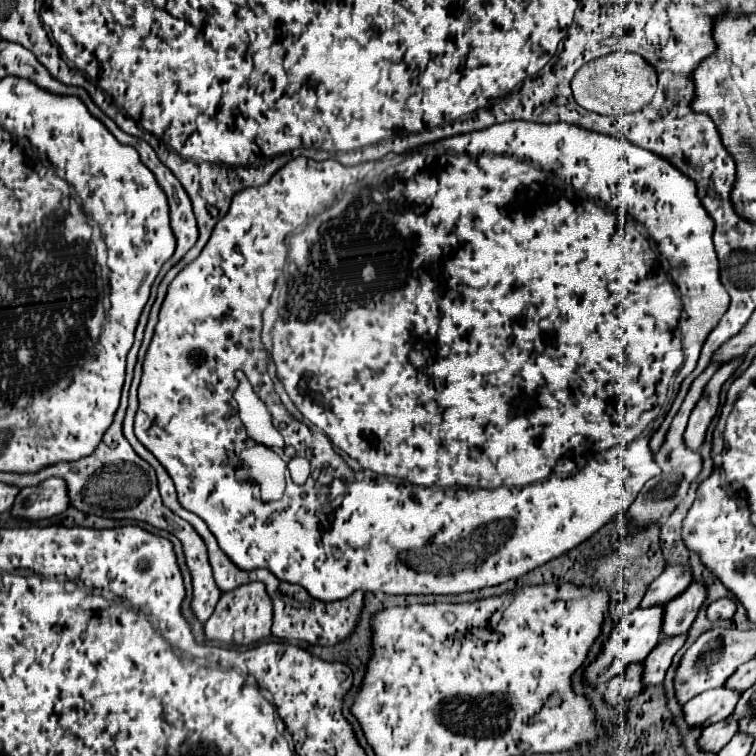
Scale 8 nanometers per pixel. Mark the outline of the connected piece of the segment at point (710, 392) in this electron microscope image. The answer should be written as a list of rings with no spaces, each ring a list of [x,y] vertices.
[[[734,359],[734,361],[724,363],[724,365],[712,375],[712,379],[706,383],[704,393],[702,393],[702,397],[698,399],[696,407],[692,409],[690,419],[688,419],[688,425],[686,425],[686,431],[684,431],[686,447],[698,451],[700,445],[704,443],[706,429],[708,429],[712,417],[714,417],[716,411],[718,411],[720,387],[722,387],[722,383],[734,373],[734,369],[736,369],[738,365],[740,365],[740,359]]]

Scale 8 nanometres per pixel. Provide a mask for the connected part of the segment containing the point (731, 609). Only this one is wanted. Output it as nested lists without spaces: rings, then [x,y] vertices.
[[[728,597],[718,599],[718,601],[714,601],[714,603],[710,603],[706,607],[706,615],[708,615],[710,621],[718,621],[718,619],[728,621],[728,619],[732,619],[734,613],[736,613],[736,603],[732,599],[728,599]]]

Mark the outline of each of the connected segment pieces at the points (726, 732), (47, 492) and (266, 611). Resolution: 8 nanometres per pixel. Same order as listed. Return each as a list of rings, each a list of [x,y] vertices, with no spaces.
[[[728,717],[726,721],[718,721],[710,727],[704,727],[698,737],[698,747],[706,753],[718,753],[718,749],[722,749],[722,745],[726,745],[734,735],[736,735],[736,721]]]
[[[50,477],[44,483],[40,483],[34,489],[34,493],[36,493],[36,501],[30,503],[30,505],[26,505],[26,489],[22,489],[16,495],[14,505],[10,509],[12,517],[18,515],[18,519],[36,521],[36,519],[46,519],[46,517],[60,515],[68,507],[66,483],[58,477]]]
[[[246,583],[230,593],[222,593],[212,617],[204,623],[204,637],[208,641],[236,643],[234,635],[242,633],[240,643],[250,645],[250,643],[270,637],[270,627],[272,627],[272,601],[270,601],[264,585],[262,583]]]

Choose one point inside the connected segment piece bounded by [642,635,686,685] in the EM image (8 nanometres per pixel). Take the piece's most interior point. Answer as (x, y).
(655, 665)

